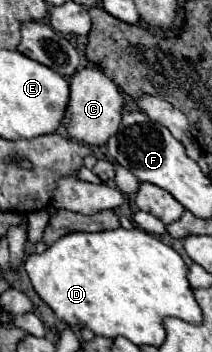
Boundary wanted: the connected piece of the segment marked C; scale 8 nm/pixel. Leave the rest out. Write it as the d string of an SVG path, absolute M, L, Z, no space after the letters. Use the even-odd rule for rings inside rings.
M101 64L85 66L71 76L71 100L65 114L65 126L73 140L89 146L101 146L113 136L121 124L125 98L121 88L103 72Z

